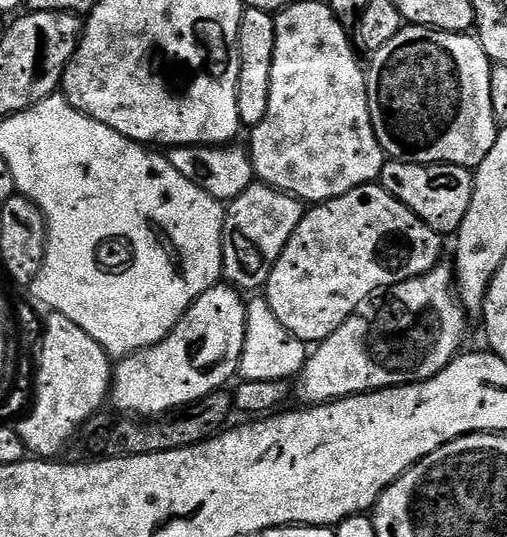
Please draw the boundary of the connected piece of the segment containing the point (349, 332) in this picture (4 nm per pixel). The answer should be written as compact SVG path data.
M442 263L437 265L431 271L427 271L423 275L419 275L415 279L407 279L398 285L390 285L380 295L374 296L372 300L361 306L352 317L345 320L339 328L330 335L327 340L320 342L316 346L317 349L308 354L305 362L305 368L301 370L295 381L295 397L298 397L302 406L326 405L329 401L337 401L341 397L350 397L356 393L370 393L376 389L390 389L396 385L414 385L416 381L426 381L435 375L439 375L439 371L443 371L453 361L453 358L462 352L461 340L465 337L465 320L467 314L465 308L461 305L461 299L457 296L455 288L455 273L452 268L447 267L448 264Z

